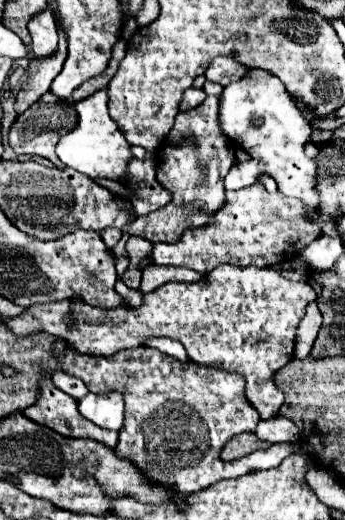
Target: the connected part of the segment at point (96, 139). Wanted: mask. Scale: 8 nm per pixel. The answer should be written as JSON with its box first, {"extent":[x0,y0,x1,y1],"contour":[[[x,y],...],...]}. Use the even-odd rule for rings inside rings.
{"extent":[57,88,133,180],"contour":[[[101,88],[95,94],[73,104],[73,108],[77,112],[77,124],[71,132],[61,136],[61,140],[57,142],[59,160],[67,168],[83,172],[93,180],[97,180],[97,178],[121,180],[121,176],[125,174],[127,162],[133,158],[129,142],[125,140],[125,136],[121,136],[121,132],[117,132],[117,124],[113,124],[113,120],[109,116],[109,108],[107,108],[109,94],[107,94],[107,90],[109,88]]]}

